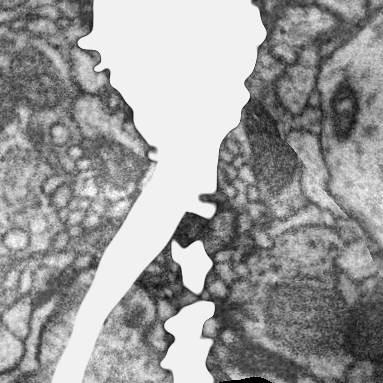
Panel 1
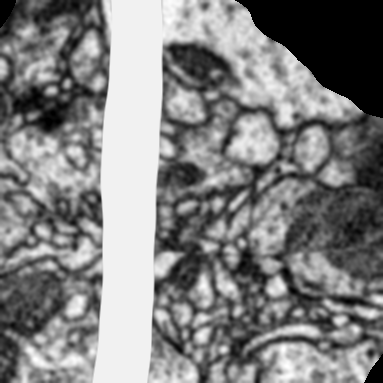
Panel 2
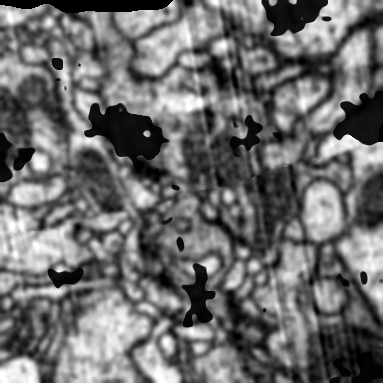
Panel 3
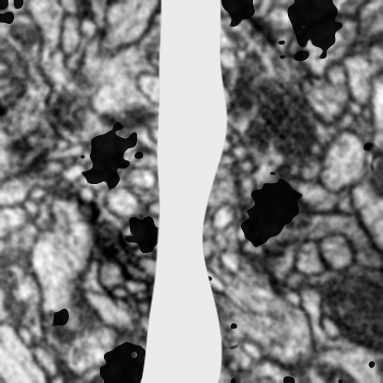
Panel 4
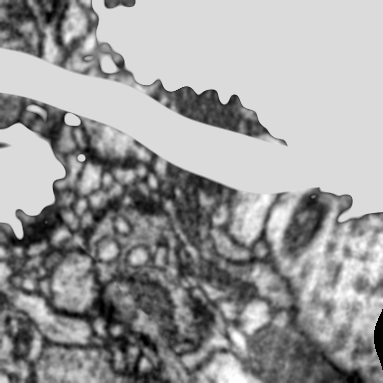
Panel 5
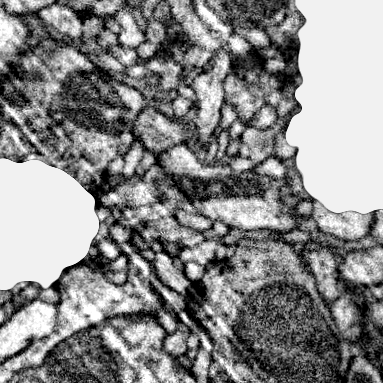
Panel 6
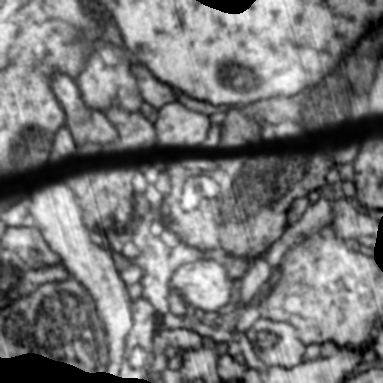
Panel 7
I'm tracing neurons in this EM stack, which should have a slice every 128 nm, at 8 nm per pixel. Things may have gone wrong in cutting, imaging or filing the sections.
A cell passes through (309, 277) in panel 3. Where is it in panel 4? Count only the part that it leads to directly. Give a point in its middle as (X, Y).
(320, 201)

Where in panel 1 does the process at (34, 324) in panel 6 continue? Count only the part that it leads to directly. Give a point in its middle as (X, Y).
(1, 352)

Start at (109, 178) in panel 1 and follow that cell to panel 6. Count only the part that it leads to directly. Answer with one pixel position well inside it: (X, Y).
(245, 201)

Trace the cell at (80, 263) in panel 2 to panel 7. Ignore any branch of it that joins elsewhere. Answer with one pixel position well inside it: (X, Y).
(34, 247)

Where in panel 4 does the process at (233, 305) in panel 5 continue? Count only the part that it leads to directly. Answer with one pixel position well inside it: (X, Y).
(309, 263)

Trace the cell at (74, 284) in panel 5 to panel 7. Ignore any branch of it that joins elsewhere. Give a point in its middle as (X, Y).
(204, 284)

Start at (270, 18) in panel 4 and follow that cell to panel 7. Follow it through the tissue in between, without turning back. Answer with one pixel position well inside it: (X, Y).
(64, 144)

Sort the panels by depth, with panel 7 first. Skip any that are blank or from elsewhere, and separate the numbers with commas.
7, 5, 4, 3, 1, 2, 6

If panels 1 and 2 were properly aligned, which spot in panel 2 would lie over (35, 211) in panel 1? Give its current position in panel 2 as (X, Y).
(172, 378)

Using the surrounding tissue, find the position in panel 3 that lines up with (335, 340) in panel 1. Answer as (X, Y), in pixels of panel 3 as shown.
(323, 374)

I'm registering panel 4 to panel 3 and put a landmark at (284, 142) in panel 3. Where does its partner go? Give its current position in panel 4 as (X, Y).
(335, 83)

